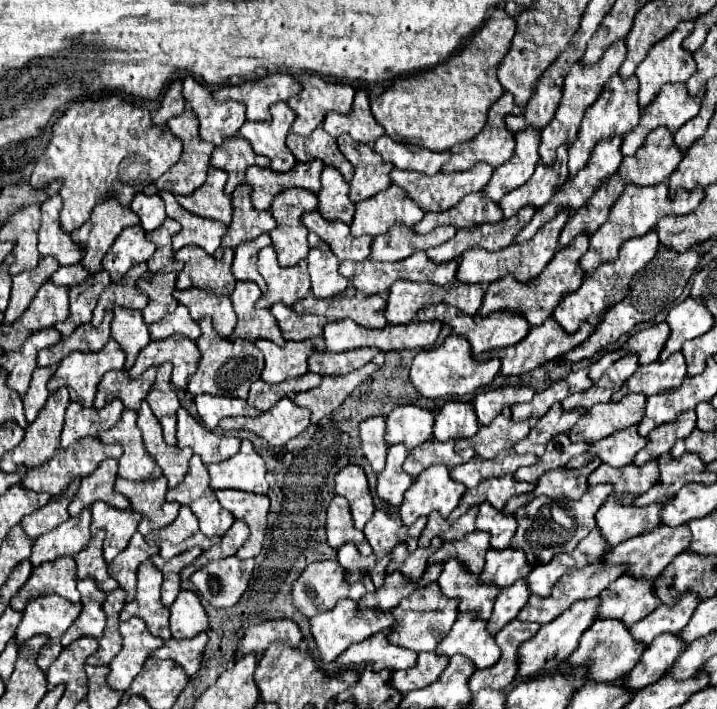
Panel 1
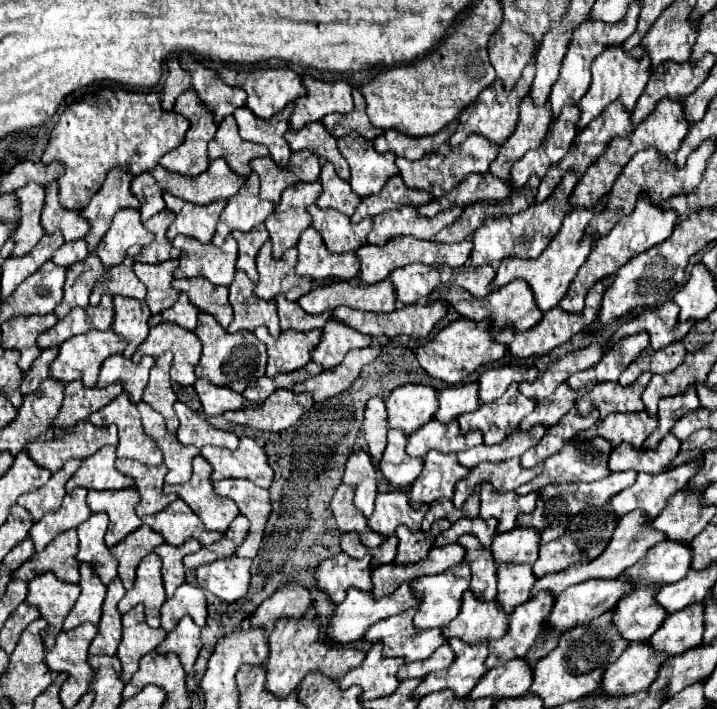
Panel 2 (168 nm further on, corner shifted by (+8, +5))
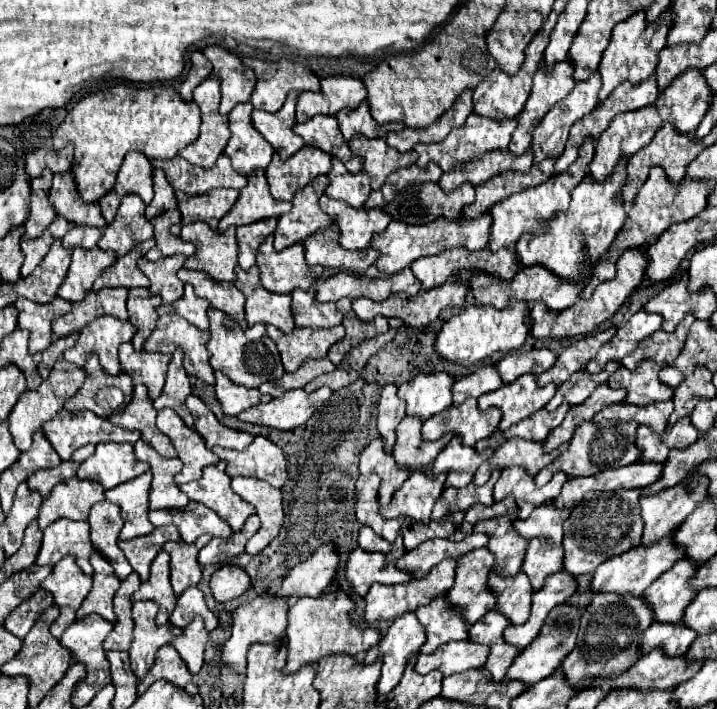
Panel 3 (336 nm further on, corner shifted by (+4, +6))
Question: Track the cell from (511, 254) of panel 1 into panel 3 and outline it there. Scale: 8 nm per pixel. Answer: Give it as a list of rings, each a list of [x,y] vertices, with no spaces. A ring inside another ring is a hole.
[[[588,138],[588,142],[584,142],[584,146],[580,146],[580,154],[578,154],[578,160],[568,168],[564,170],[564,174],[556,174],[552,176],[548,182],[536,186],[536,188],[528,188],[528,190],[522,190],[522,192],[516,192],[512,196],[508,196],[506,200],[498,202],[496,206],[492,206],[492,218],[494,218],[494,224],[492,224],[492,240],[488,244],[488,248],[492,252],[500,250],[500,248],[510,248],[510,246],[516,246],[518,238],[524,234],[524,232],[532,232],[532,234],[538,234],[538,232],[544,232],[546,228],[546,222],[548,218],[558,210],[558,208],[568,208],[570,204],[570,194],[572,190],[582,182],[582,178],[586,176],[588,172],[588,164],[592,162],[594,158],[594,138]]]

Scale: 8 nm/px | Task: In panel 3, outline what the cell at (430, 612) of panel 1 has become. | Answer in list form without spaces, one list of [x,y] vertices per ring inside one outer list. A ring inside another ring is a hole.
[[[476,548],[458,560],[456,582],[448,590],[452,606],[462,608],[466,622],[478,622],[496,604],[496,592],[488,586],[488,574],[494,566],[494,554],[488,548]]]

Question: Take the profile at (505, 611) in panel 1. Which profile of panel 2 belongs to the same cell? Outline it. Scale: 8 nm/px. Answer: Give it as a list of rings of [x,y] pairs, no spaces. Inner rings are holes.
[[[504,565],[498,567],[498,597],[496,603],[504,613],[530,599],[530,589],[536,581],[532,565]]]

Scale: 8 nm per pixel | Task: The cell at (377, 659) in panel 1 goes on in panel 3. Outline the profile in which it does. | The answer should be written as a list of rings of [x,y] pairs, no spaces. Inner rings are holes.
[[[446,594],[438,596],[426,606],[420,606],[416,610],[418,620],[426,626],[428,640],[420,648],[422,654],[432,654],[442,644],[450,640],[466,640],[468,638],[468,622],[460,616],[460,608],[454,608],[448,604]]]

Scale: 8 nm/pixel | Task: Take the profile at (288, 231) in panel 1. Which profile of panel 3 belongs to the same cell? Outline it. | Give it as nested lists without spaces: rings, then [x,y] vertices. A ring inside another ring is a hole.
[[[316,176],[302,192],[292,200],[292,212],[280,216],[278,228],[274,232],[274,248],[284,250],[304,238],[312,236],[316,230],[332,224],[332,218],[324,214],[318,206],[318,198],[324,194],[328,186],[328,176]]]

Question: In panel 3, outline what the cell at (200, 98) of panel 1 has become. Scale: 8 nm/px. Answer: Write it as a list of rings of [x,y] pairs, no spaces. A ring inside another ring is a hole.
[[[220,44],[206,46],[202,52],[214,66],[212,74],[222,82],[220,114],[228,114],[236,104],[248,102],[256,84],[254,70],[248,68],[240,56],[232,54]]]

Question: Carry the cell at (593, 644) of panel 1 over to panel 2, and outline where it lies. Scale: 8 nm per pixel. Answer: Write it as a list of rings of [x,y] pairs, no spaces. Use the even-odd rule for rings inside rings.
[[[636,589],[612,609],[612,625],[628,643],[646,643],[668,617],[654,599],[656,591]]]

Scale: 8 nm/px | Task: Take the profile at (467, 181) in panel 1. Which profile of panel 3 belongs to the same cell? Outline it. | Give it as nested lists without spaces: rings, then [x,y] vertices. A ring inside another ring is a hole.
[[[470,114],[466,124],[462,128],[452,130],[452,134],[448,134],[448,138],[444,138],[444,142],[416,146],[414,148],[418,152],[416,166],[424,168],[428,162],[436,162],[444,172],[448,172],[448,170],[454,168],[454,164],[480,158],[482,154],[486,154],[490,150],[504,150],[504,148],[508,148],[514,128],[516,128],[516,118],[510,118],[508,122],[492,122],[490,118],[480,118],[478,114]]]

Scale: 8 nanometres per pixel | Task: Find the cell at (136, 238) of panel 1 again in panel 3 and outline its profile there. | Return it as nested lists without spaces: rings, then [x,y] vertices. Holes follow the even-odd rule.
[[[126,194],[112,224],[104,228],[98,246],[102,250],[112,250],[120,258],[126,252],[130,252],[136,244],[152,238],[152,234],[152,224],[144,218],[142,198],[138,194]]]

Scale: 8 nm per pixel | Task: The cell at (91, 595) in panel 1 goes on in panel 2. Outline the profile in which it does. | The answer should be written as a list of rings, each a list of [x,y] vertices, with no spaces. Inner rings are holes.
[[[88,563],[80,565],[80,583],[78,585],[80,585],[82,593],[64,621],[64,631],[70,631],[86,621],[92,625],[98,625],[98,621],[100,621],[100,607],[102,607],[102,601],[106,595],[106,585],[100,581],[100,577],[92,569],[92,565],[88,565]]]

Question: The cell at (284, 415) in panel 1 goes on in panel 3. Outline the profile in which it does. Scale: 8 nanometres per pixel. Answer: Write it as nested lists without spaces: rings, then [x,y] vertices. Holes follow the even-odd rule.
[[[328,386],[318,388],[312,394],[306,394],[304,390],[288,390],[268,404],[258,404],[240,412],[238,418],[250,424],[262,424],[278,430],[294,430],[306,424],[308,418],[318,410],[318,406],[330,398],[330,394],[332,390]]]

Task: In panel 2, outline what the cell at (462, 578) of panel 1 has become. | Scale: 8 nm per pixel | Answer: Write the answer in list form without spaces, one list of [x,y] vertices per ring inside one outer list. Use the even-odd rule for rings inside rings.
[[[462,535],[458,543],[466,549],[464,561],[470,565],[472,581],[470,591],[476,591],[480,599],[494,599],[496,597],[496,563],[492,559],[490,549],[484,549],[476,537]]]

